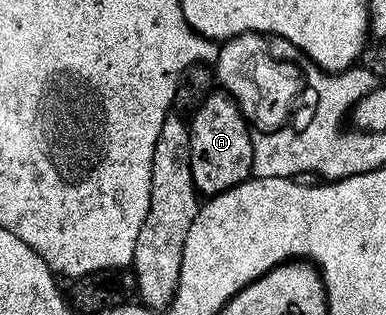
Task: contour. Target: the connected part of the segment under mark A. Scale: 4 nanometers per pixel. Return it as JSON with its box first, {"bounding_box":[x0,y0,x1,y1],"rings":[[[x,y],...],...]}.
{"bounding_box":[191,92,256,196],"rings":[[[223,92],[212,94],[200,105],[191,119],[192,171],[197,191],[204,196],[225,194],[253,177],[256,146],[252,143],[253,127],[244,119],[240,105]]]}

